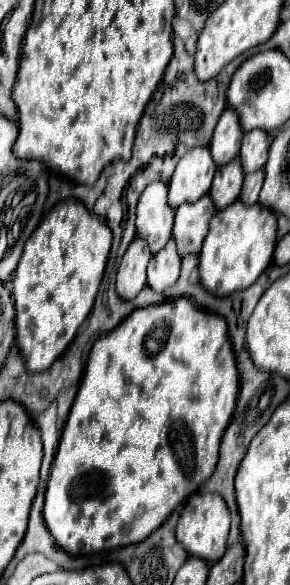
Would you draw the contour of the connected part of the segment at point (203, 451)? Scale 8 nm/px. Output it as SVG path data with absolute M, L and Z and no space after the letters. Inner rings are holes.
M175 298L175 300L167 300L163 304L135 310L113 332L99 338L93 344L93 350L89 354L87 368L85 368L79 392L75 396L71 414L67 418L67 424L63 428L59 450L53 460L51 476L47 482L43 518L45 518L49 532L53 534L55 542L57 542L57 546L61 546L67 554L87 556L87 554L143 542L153 530L157 530L157 526L161 526L161 522L165 522L165 518L169 518L171 512L185 504L199 490L199 484L203 484L209 478L209 474L213 474L213 466L217 464L217 454L219 454L219 444L221 444L223 432L229 426L233 410L235 410L237 392L239 392L239 374L237 374L235 354L233 354L233 348L231 348L231 342L227 336L225 320L217 314L197 308L189 298Z

